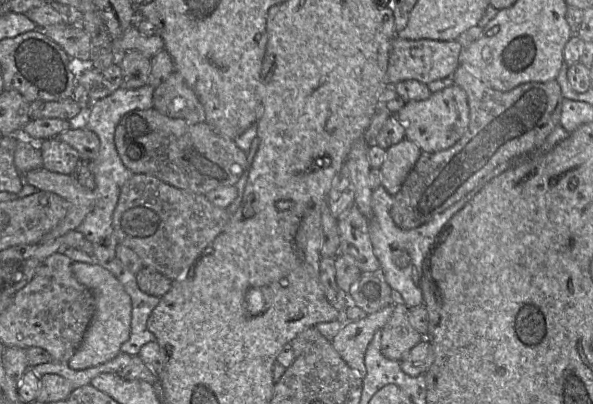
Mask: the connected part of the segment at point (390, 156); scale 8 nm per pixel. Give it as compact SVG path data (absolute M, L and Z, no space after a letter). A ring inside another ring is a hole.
M407 138L386 149L384 162L379 170L382 185L389 194L394 196L401 189L421 152L420 147Z

